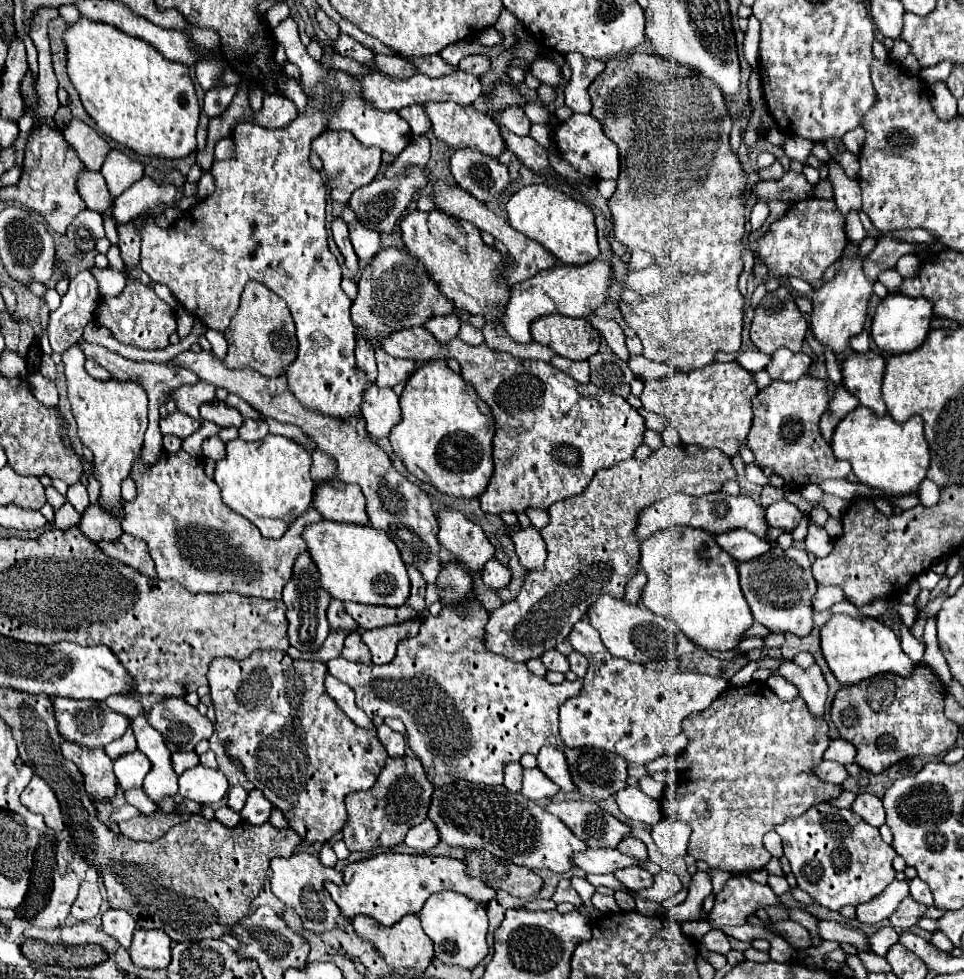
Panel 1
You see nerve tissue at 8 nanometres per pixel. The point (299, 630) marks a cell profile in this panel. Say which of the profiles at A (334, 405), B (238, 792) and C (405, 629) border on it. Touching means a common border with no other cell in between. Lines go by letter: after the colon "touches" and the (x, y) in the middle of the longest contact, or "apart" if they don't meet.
A: apart
B: apart
C: apart

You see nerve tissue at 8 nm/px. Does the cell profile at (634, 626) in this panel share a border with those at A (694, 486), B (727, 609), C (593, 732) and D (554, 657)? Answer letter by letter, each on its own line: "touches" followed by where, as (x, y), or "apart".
A: touches (606, 595)
B: touches (671, 620)
C: touches (603, 643)
D: apart

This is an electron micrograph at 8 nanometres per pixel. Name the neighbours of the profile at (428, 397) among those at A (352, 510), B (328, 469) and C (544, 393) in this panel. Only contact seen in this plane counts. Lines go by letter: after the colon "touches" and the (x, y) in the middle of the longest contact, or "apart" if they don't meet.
A: apart
B: apart
C: touches (493, 426)

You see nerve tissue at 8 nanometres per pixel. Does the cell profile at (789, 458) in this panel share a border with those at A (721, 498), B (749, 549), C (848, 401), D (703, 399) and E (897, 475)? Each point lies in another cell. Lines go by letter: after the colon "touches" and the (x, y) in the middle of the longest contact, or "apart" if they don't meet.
A: apart
B: apart
C: touches (819, 424)
D: touches (752, 416)
E: touches (840, 459)

